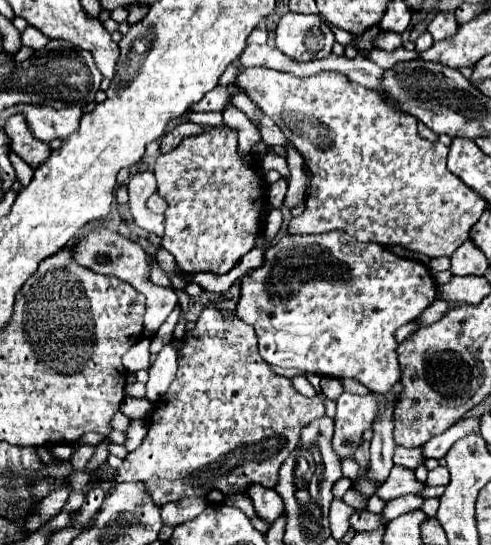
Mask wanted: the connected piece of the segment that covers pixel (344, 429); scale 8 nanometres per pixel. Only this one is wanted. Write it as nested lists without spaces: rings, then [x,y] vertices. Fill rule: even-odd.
[[[342,393],[338,397],[338,409],[334,417],[334,453],[344,459],[352,457],[354,451],[362,445],[362,435],[370,429],[370,423],[376,417],[376,399],[372,393],[360,397],[352,393]]]

